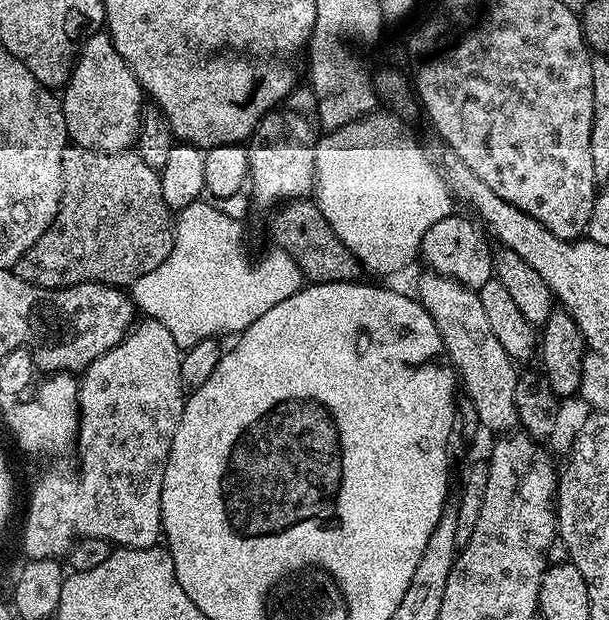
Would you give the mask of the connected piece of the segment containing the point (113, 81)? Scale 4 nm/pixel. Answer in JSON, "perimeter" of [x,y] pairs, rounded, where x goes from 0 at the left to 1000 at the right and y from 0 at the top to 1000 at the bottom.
{"perimeter":[[[179,52],[153,53],[135,68],[135,76],[122,100],[122,111],[115,118],[115,127],[105,139],[105,148],[108,152],[100,152],[99,156],[102,184],[108,200],[110,223],[120,232],[140,240],[156,240],[166,247],[197,247],[212,242],[225,229],[227,206],[236,187],[236,174],[233,176],[236,145],[217,121],[210,102],[204,102],[197,82],[190,82]]]}

